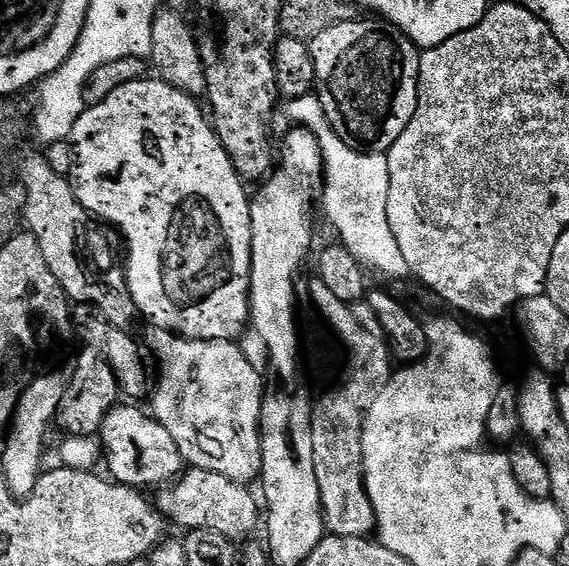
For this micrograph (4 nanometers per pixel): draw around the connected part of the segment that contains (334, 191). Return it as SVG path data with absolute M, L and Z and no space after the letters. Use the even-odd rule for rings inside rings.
M316 94L304 95L298 99L290 99L284 104L285 111L293 125L300 125L304 130L317 136L321 146L321 161L323 164L323 192L325 191L325 215L333 222L337 230L340 242L366 268L374 267L393 279L401 279L410 274L407 261L403 261L403 253L399 253L399 241L395 241L395 233L391 233L391 221L387 221L387 191L389 189L389 160L384 154L370 153L368 151L357 151L349 147L331 129L331 121L327 121L327 113L323 113L321 102L317 100Z

